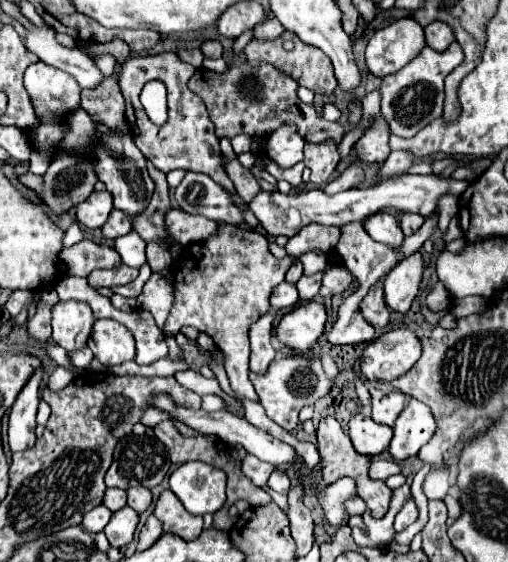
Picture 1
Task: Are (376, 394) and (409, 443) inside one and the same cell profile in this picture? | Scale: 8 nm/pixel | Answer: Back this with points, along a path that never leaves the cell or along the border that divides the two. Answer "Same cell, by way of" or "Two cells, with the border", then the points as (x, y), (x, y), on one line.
Two cells, with the border (392, 427), (395, 425), (395, 422), (397, 421), (399, 414), (401, 414), (403, 408), (406, 406), (407, 396)

